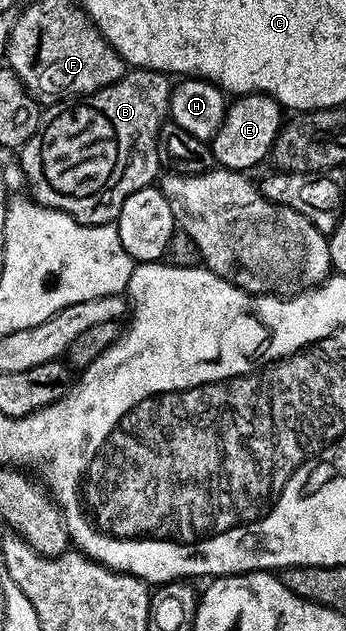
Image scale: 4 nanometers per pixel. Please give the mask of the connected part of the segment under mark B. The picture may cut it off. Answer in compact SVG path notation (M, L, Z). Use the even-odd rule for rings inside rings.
M140 67L124 70L123 76L105 89L68 102L63 111L65 118L95 119L95 151L88 155L83 152L65 120L46 120L42 130L17 155L26 186L31 189L30 198L89 226L115 223L125 199L160 178L158 131L169 115L172 86L164 72Z

